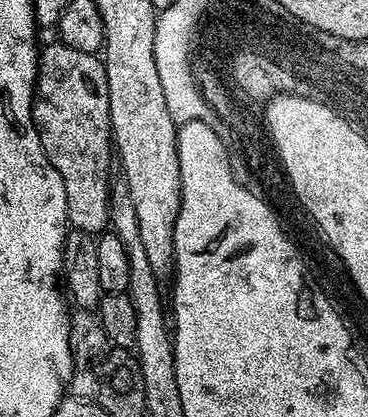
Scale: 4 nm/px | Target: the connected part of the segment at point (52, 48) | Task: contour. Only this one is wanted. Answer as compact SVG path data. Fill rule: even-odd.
M58 43L56 45L45 45L40 48L39 51L39 77L35 81L35 101L31 104L31 114L35 120L35 126L39 132L39 138L41 139L41 147L45 147L45 155L49 159L49 163L53 163L53 167L57 167L57 171L61 175L61 183L65 183L65 199L67 200L67 219L71 229L80 229L83 233L89 233L92 235L99 235L108 228L111 219L111 202L109 200L109 180L107 181L107 149L109 153L109 146L112 144L113 138L111 136L111 116L109 115L109 83L107 82L107 72L103 66L102 60L94 53L86 53L85 51L77 51L73 47Z

